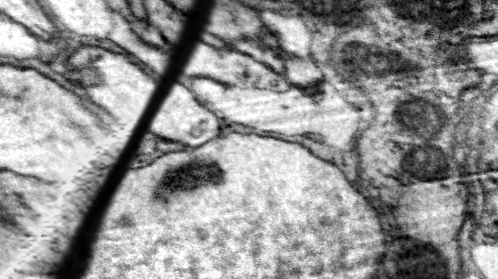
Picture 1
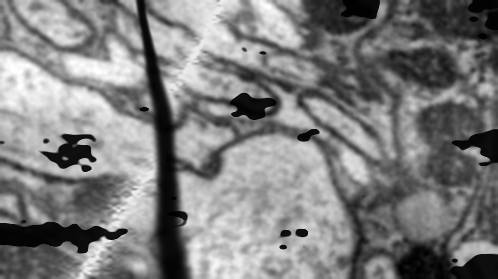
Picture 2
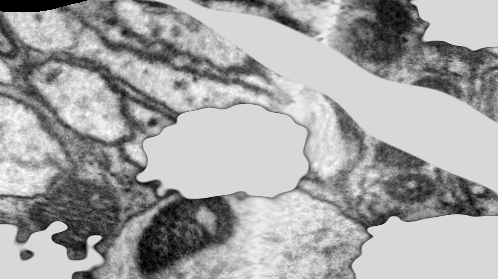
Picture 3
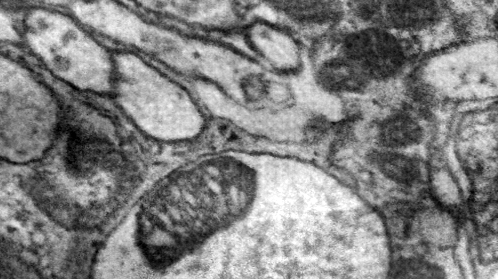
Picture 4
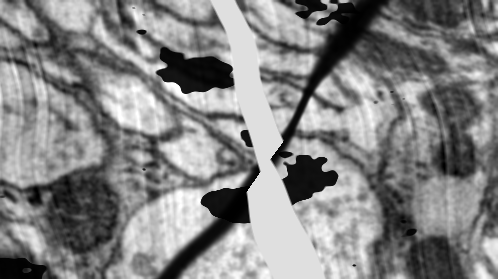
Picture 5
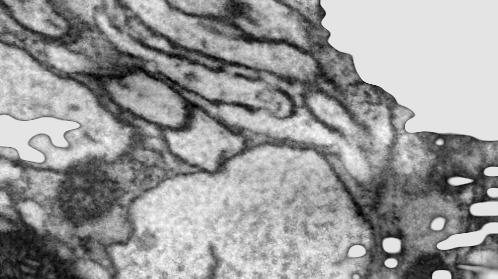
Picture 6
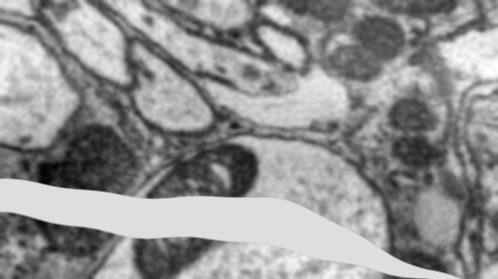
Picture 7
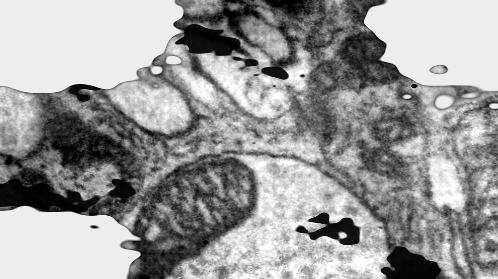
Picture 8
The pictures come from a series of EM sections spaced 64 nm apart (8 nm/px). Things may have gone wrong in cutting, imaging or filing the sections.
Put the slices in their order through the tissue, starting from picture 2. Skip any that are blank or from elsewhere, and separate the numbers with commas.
2, 6, 5, 1, 3, 7, 4, 8

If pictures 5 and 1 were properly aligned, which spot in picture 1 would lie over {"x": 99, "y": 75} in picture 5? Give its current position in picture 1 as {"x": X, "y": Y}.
{"x": 110, "y": 76}

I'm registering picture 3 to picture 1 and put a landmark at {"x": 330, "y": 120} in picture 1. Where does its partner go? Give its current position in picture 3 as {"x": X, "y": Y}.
{"x": 324, "y": 157}

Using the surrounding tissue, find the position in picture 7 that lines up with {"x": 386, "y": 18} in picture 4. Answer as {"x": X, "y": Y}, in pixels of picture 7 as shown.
{"x": 389, "y": 5}

